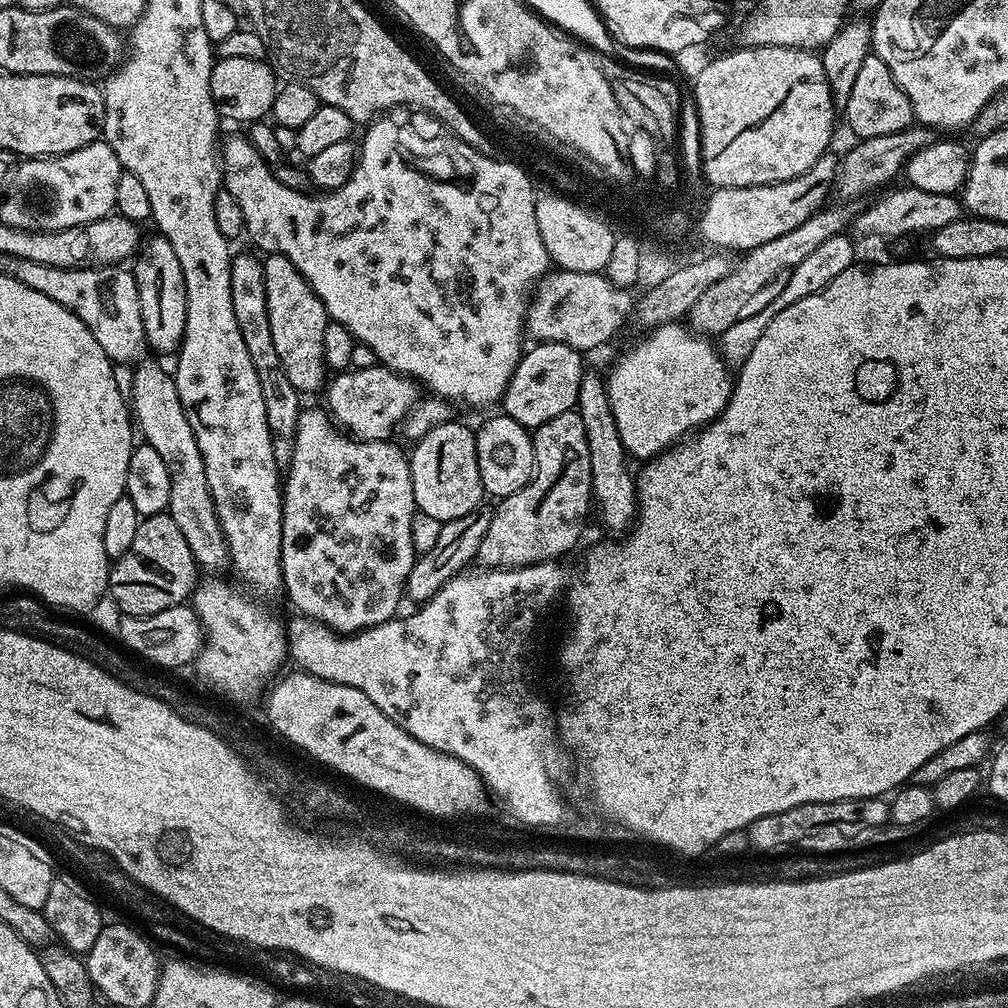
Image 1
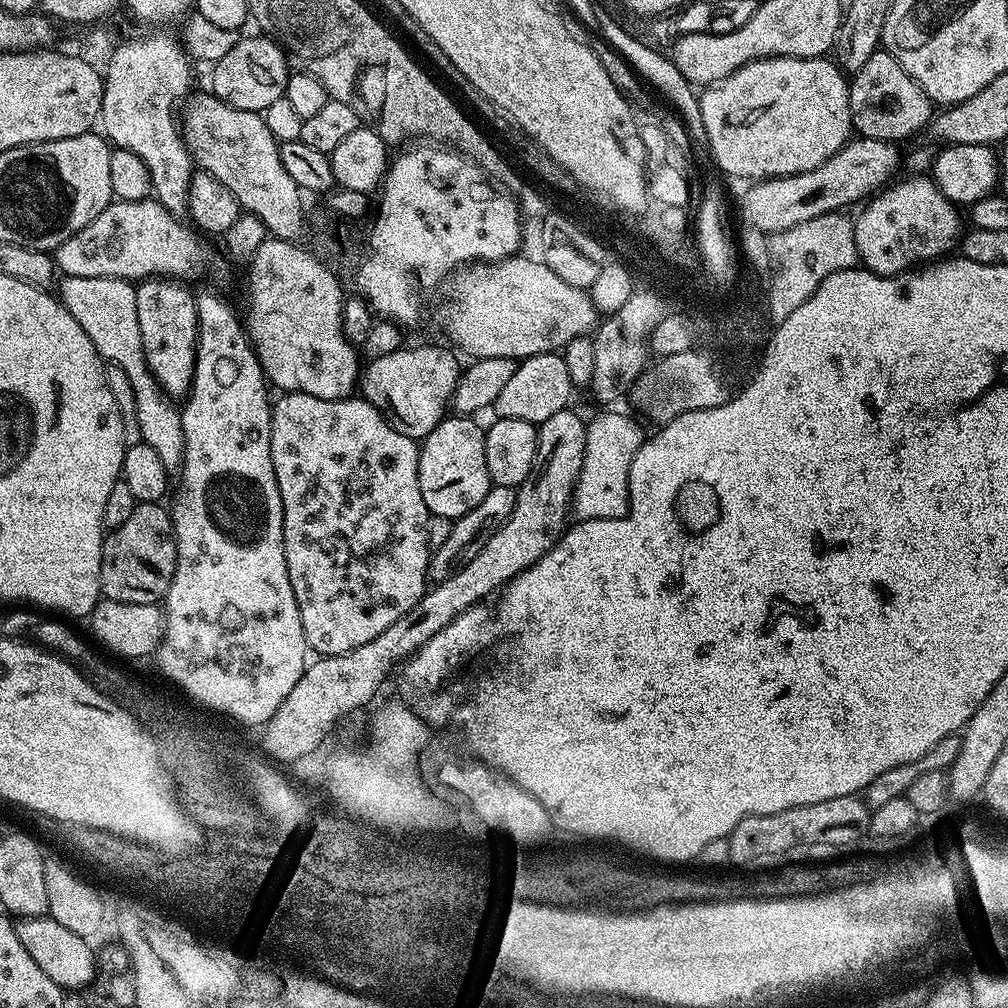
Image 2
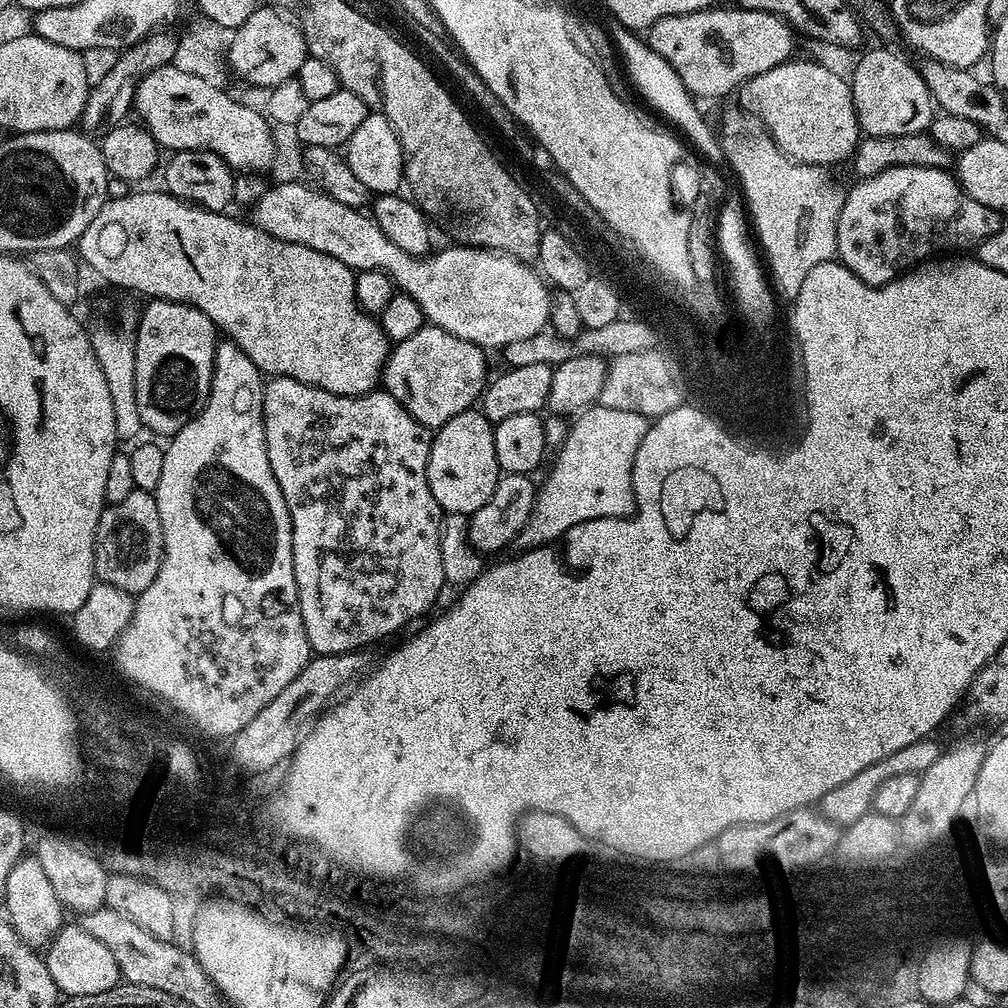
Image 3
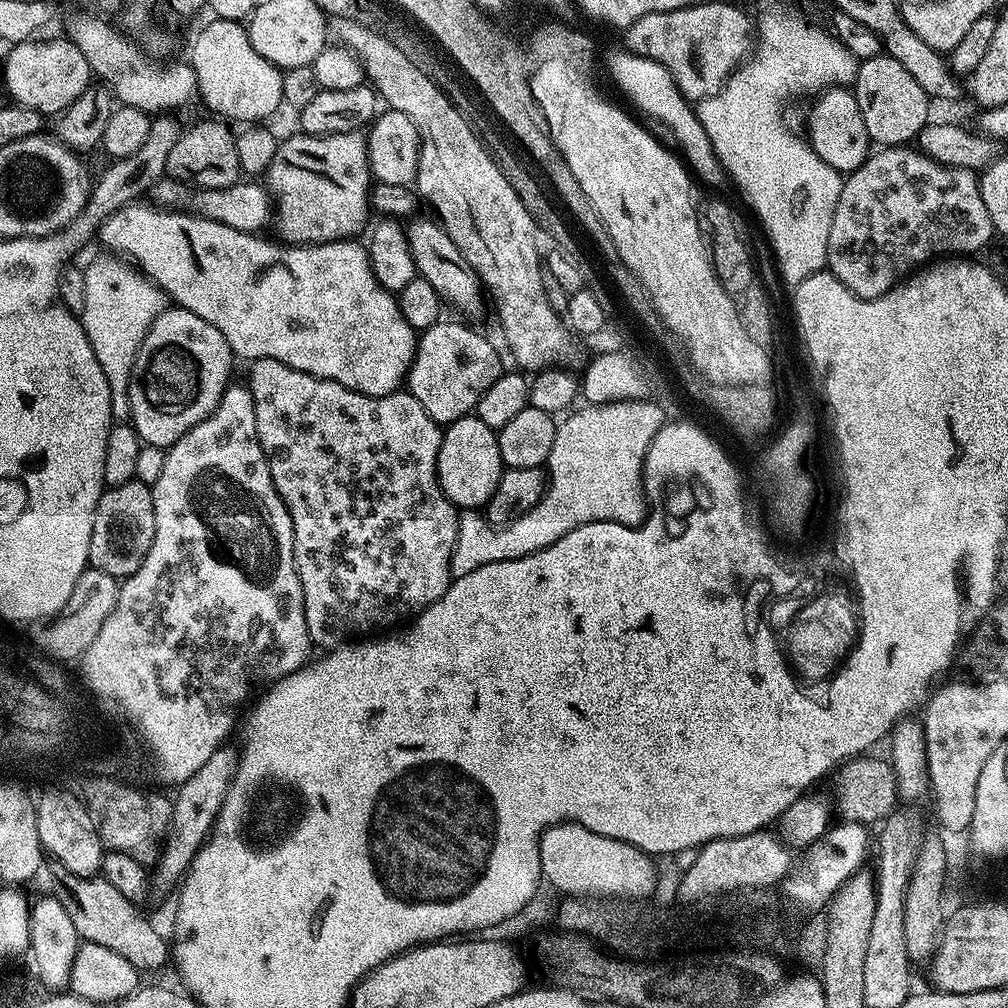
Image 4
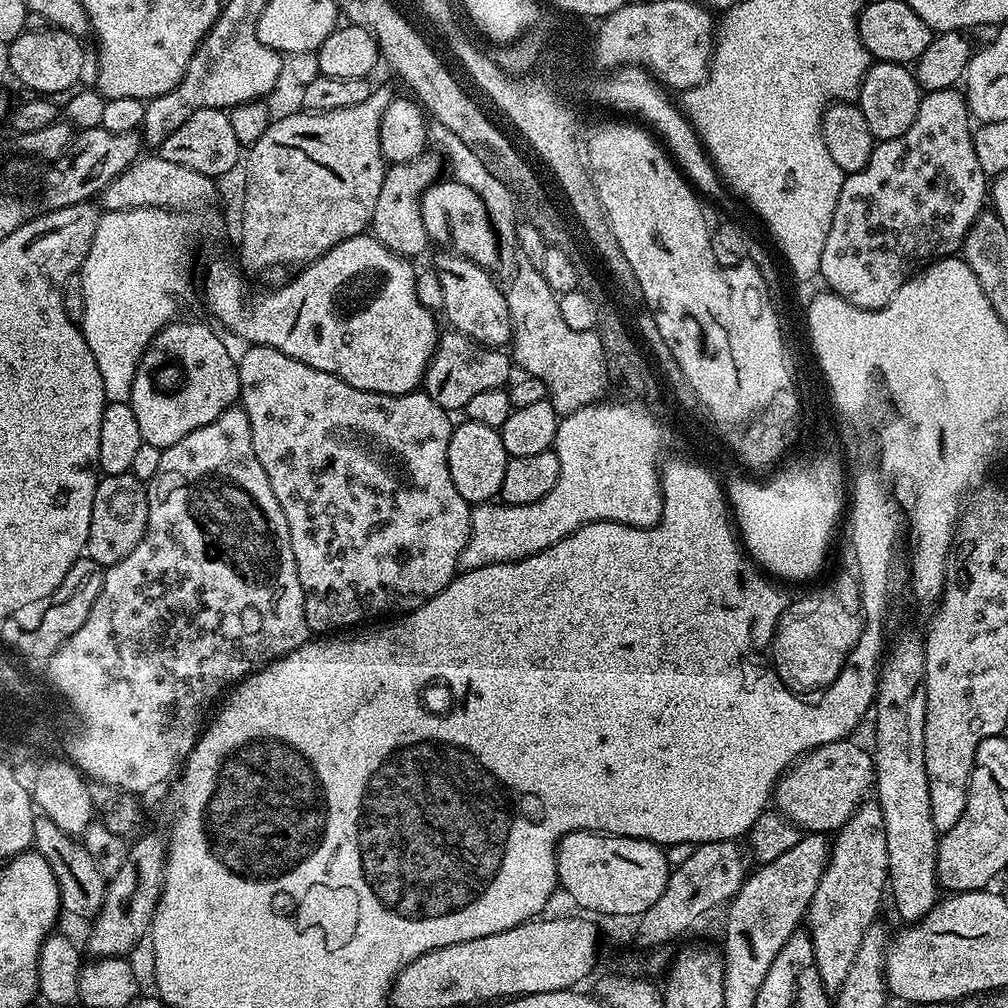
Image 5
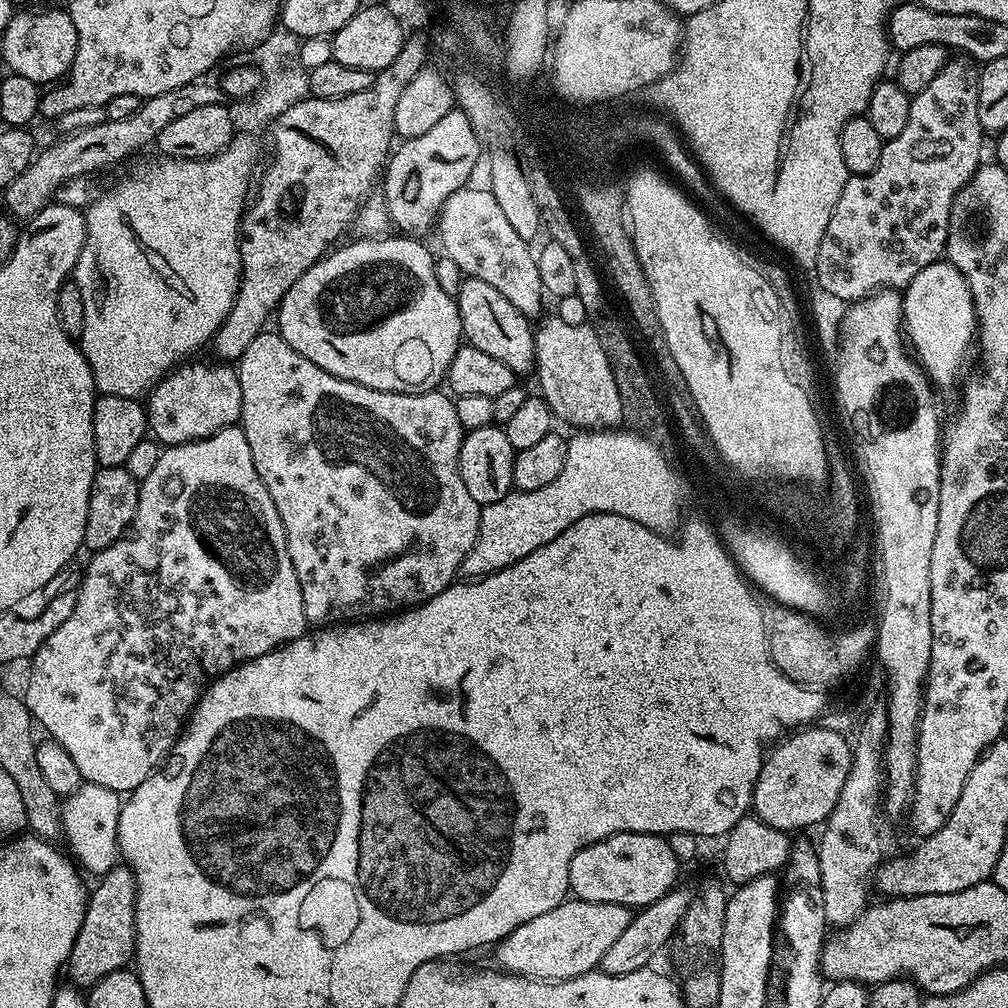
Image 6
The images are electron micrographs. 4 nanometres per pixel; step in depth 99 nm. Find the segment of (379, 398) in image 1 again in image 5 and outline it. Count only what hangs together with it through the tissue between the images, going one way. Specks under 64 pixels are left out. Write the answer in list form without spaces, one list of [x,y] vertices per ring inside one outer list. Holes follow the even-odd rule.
[[[448,330],[436,341],[436,353],[428,363],[422,388],[434,402],[438,402],[438,406],[446,410],[462,410],[466,402],[482,390],[504,388],[513,379],[512,368],[514,361],[507,351],[479,344],[458,331]]]

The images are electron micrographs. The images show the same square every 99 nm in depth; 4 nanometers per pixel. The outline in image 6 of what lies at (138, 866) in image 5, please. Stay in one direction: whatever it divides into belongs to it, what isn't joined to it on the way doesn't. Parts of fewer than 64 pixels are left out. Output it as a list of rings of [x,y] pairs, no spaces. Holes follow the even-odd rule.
[[[120,862],[99,877],[97,884],[100,885],[96,889],[91,889],[84,924],[78,930],[78,938],[74,938],[66,965],[67,979],[81,990],[93,988],[106,974],[128,968],[136,954],[136,875]]]

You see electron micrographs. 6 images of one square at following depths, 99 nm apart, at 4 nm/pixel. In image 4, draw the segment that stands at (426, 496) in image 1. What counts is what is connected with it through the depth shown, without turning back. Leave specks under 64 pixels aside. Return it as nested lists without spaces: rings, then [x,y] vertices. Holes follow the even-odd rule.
[[[474,414],[458,418],[443,429],[436,473],[446,498],[460,510],[480,510],[487,505],[505,467],[498,450],[497,429],[486,426]]]

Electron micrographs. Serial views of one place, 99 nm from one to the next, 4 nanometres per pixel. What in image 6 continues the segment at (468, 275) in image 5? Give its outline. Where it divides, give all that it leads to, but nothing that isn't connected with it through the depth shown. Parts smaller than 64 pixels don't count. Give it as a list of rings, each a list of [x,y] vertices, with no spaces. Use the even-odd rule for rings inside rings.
[[[467,277],[460,284],[456,297],[459,318],[462,322],[463,339],[471,348],[485,351],[491,357],[506,363],[517,376],[531,373],[536,361],[535,331],[529,317],[521,314],[494,286],[481,279]]]

